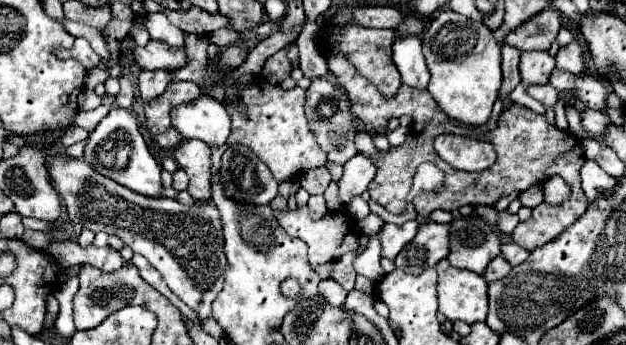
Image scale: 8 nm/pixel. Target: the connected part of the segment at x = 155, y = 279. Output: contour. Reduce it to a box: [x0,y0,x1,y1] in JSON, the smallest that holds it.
[132,254,200,324]

